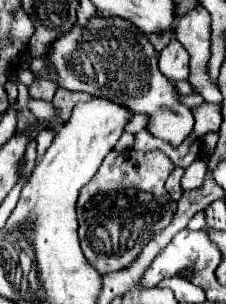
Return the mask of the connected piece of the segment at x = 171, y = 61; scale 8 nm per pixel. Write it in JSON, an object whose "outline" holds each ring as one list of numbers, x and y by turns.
{"outline":[[171,39,171,43,159,53,159,69,169,81,187,79,189,53,183,49,183,45,177,39]]}

